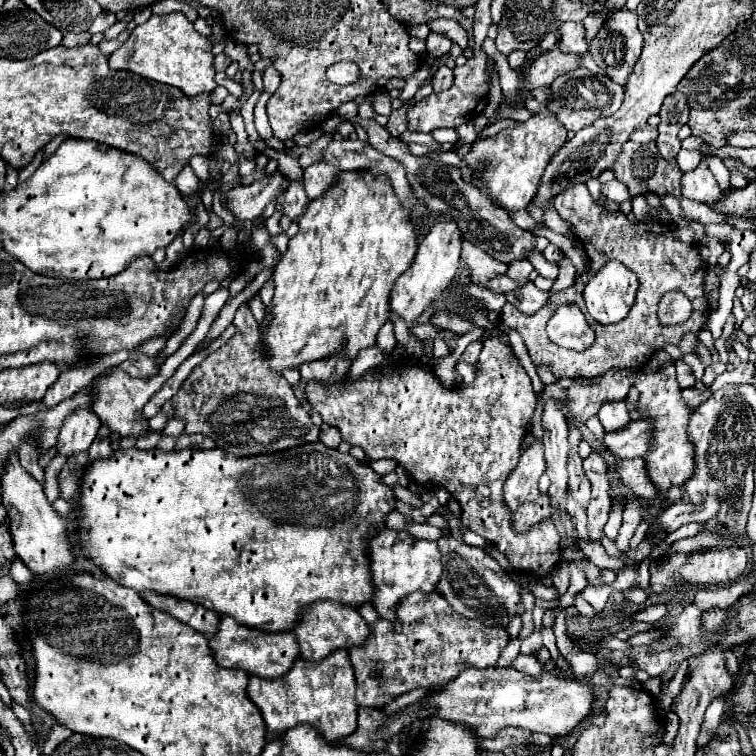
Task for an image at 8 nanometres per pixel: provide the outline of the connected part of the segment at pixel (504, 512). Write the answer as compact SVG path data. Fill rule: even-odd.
M497 334L489 336L489 338L483 342L483 352L481 352L481 356L479 356L479 360L477 360L475 374L477 374L477 378L475 378L475 382L471 384L471 390L467 390L467 394L463 394L461 390L445 388L435 374L427 372L423 366L417 366L415 362L405 362L405 364L395 366L393 374L391 374L391 376L385 376L385 378L375 378L375 380L373 380L371 372L367 372L367 374L365 374L361 380L357 380L355 384L351 384L349 380L347 380L347 384L341 382L341 384L339 384L339 390L337 390L335 386L329 388L329 386L323 386L323 384L319 384L319 382L309 382L309 384L307 384L307 382L303 382L303 380L301 380L295 388L297 388L297 390L303 390L303 392L307 394L309 404L321 414L321 418L323 418L325 424L339 428L343 440L349 442L351 446L353 446L353 444L361 446L371 460L391 458L391 460L399 462L399 464L411 474L411 478L413 478L417 484L427 484L427 482L429 482L431 486L443 486L443 488L447 488L447 490L453 494L453 498L459 502L459 506L461 506L461 522L463 522L463 526L469 528L469 530L473 530L475 534L483 536L485 540L489 540L501 554L507 556L507 560L511 562L511 566L513 566L515 570L519 570L519 572L535 572L537 576L547 576L547 574L553 570L553 566L561 560L561 554L559 554L559 552L561 552L561 550L559 550L559 534L557 534L551 518L537 522L537 524L531 526L527 532L517 532L517 530L513 528L513 524L511 524L513 514L511 514L511 510L509 510L509 508L505 506L505 502L503 502L503 484L505 484L507 476L509 476L509 474L517 468L517 464L519 464L521 442L523 442L523 438L525 438L525 434L527 434L527 424L531 422L533 412L535 412L535 404L537 404L537 396L535 396L533 386L531 386L531 378L529 378L527 372L523 370L521 362L519 362L517 356L513 354L513 350L511 350L507 344L503 344L503 340L501 340Z

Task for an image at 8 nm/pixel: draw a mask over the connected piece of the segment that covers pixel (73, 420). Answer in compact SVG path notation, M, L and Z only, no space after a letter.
M91 408L75 410L61 426L59 440L57 440L57 454L65 458L73 458L83 450L89 450L91 442L97 436L101 422L95 418Z

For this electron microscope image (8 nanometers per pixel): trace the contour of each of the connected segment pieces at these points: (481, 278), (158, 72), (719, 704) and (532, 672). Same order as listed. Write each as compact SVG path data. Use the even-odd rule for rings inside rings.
M463 238L463 248L461 248L461 262L467 268L467 278L471 284L477 286L487 286L493 278L507 274L507 264L493 260L489 254L473 246L469 240Z
M183 12L153 14L145 24L133 28L131 36L109 56L111 70L127 70L147 80L175 86L187 96L213 92L217 88L213 70L213 52L207 36L201 36Z
M718 696L707 707L700 734L697 739L697 747L704 746L711 740L717 726L723 721L725 711L728 708L725 696Z
M521 654L521 656L515 658L513 666L515 666L517 670L529 674L529 676L539 676L539 674L545 672L545 664L543 664L537 656L523 656L523 654Z

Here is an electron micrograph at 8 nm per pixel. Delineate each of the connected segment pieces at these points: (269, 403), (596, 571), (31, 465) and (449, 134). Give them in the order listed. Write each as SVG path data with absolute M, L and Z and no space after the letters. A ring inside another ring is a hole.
M247 303L237 308L232 324L236 332L231 340L195 366L179 392L171 398L175 418L185 422L183 432L205 434L217 444L217 448L241 458L315 442L319 438L319 428L295 398L289 382L283 376L271 374L268 361L261 355L263 345L259 325ZM239 352L245 354L239 356Z
M581 560L581 566L583 566L583 572L585 572L587 584L591 584L591 586L603 585L603 576L601 576L601 568L597 568L597 566L595 566L595 564L591 564L589 560Z
M21 446L21 450L19 450L19 462L25 468L25 472L29 472L39 484L45 484L45 470L37 464L35 446Z
M438 128L433 131L433 138L437 142L449 142L449 144L455 144L459 139L459 134L456 129L453 128Z

